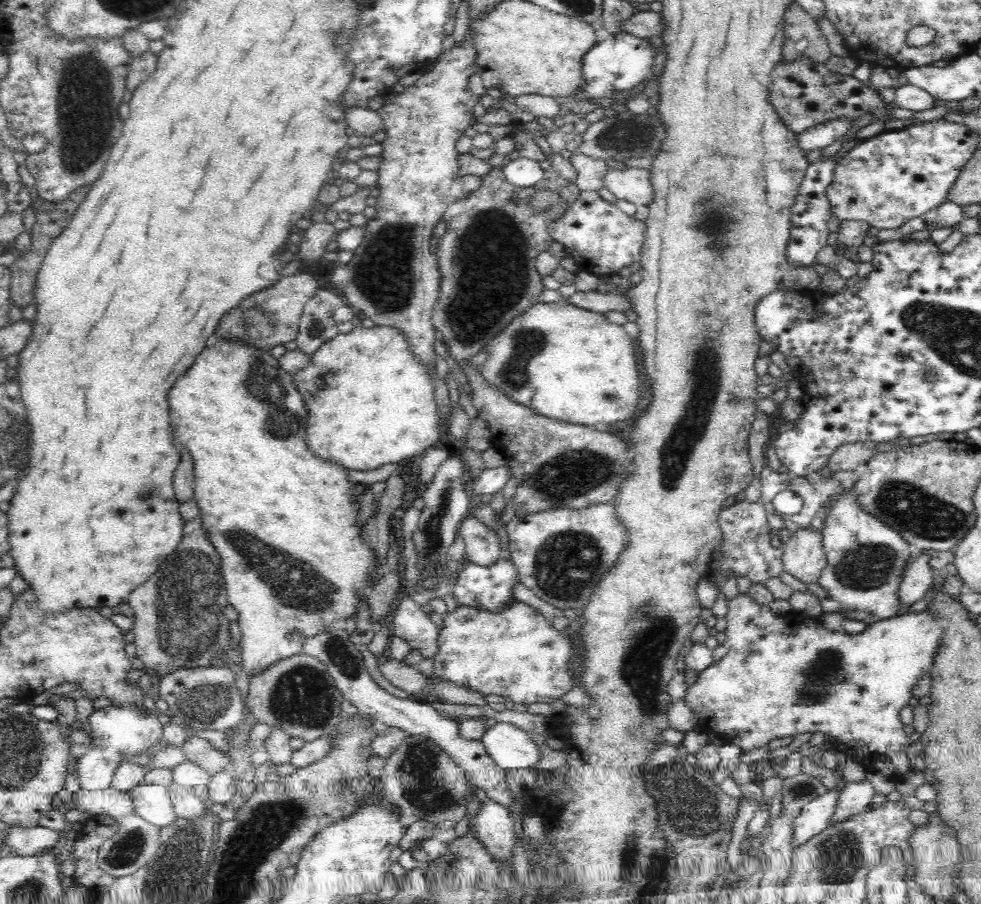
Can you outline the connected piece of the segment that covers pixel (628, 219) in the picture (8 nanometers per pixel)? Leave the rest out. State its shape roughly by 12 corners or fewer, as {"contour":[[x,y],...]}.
{"contour":[[598,191],[548,224],[574,270],[612,277],[647,224]]}

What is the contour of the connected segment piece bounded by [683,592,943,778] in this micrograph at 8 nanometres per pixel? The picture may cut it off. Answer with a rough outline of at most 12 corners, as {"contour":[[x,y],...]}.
{"contour":[[750,593],[684,702],[743,752],[828,734],[912,771],[900,711],[931,671],[931,612],[858,634]]}

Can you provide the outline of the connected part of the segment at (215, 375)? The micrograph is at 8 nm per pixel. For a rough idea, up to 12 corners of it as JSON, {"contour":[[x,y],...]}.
{"contour":[[268,350],[170,390],[242,669],[384,575],[348,470]]}

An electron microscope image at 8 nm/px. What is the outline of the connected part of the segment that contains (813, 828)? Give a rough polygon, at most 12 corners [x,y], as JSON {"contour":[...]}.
{"contour":[[840,788],[811,800],[794,821],[793,848],[822,832]]}

